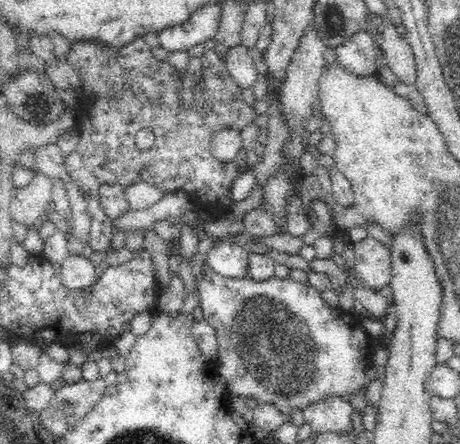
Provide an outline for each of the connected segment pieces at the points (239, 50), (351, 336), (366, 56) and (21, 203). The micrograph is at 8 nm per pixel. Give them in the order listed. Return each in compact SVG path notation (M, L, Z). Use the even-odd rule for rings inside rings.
M240 44L228 48L223 62L230 76L241 90L250 88L250 86L256 84L258 71L256 71L254 61L250 57L247 47Z
M205 265L204 272L200 278L196 281L196 288L199 296L199 306L202 308L204 314L204 321L210 323L210 326L216 331L216 341L218 341L218 370L217 374L220 378L226 391L229 395L240 396L244 399L253 398L261 404L270 404L283 414L286 421L290 420L290 414L295 410L304 409L320 400L329 397L342 397L346 400L350 399L350 396L354 392L360 389L365 389L369 384L369 379L366 377L366 371L372 365L372 357L375 346L378 343L373 342L373 338L367 333L363 325L361 324L361 316L356 315L353 311L344 311L339 306L336 308L330 308L326 306L322 299L321 292L301 282L296 282L290 278L281 279L279 277L270 276L270 278L263 281L250 280L246 277L243 279L220 276L214 270L210 269L208 265Z
M361 29L335 48L337 63L356 76L377 76L376 45L372 35Z
M37 172L28 186L15 191L10 205L11 218L18 224L33 226L51 205L52 179Z

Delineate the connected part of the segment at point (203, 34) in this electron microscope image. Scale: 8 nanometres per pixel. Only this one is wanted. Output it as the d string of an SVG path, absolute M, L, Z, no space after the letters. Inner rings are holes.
M210 4L192 14L182 26L170 26L158 33L160 46L168 52L198 52L206 40L214 39L217 33L222 8Z

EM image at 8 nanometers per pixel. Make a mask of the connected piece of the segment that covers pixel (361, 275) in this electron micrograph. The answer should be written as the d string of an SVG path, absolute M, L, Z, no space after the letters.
M367 236L352 247L355 249L353 270L360 282L376 291L389 284L391 278L391 251L380 240Z

